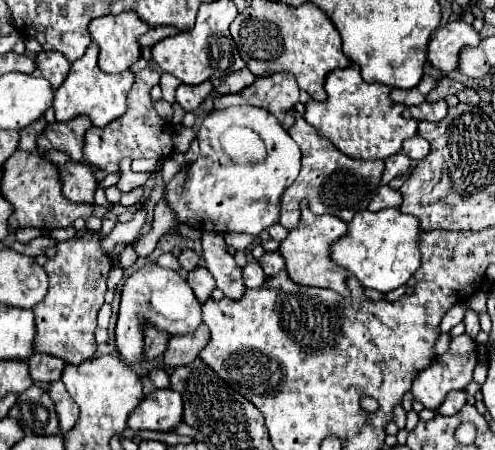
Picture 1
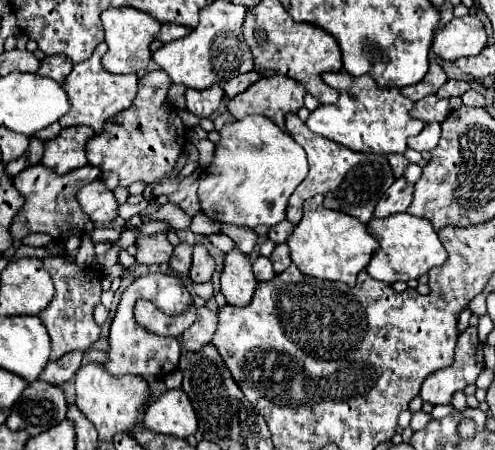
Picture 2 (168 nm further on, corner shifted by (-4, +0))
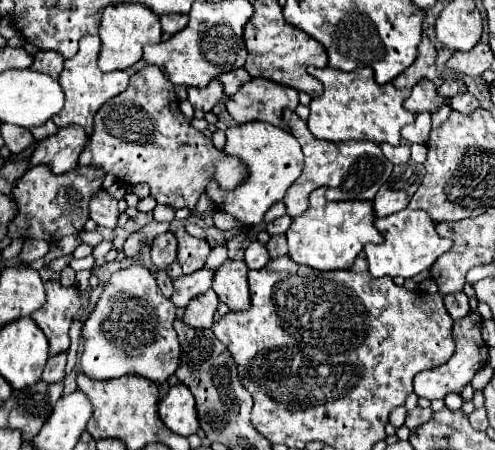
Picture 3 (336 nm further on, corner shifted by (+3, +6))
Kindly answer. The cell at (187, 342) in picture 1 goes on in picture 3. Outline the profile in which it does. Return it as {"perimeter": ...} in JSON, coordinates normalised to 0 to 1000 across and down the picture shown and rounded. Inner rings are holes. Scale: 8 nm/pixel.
{"perimeter":[[[422,642],[418,651],[406,651],[390,660],[390,669],[382,669],[370,696],[370,713],[386,727],[406,727],[406,731],[426,727],[438,682],[442,682],[442,660],[438,651],[430,651],[430,642]]]}

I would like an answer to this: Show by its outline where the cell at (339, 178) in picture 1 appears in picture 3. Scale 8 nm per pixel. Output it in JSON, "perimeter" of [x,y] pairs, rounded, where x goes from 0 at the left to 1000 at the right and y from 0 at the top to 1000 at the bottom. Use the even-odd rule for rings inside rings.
{"perimeter":[[[576,242],[572,269],[588,282],[588,296],[608,318],[616,340],[616,376],[608,393],[584,416],[572,451],[580,456],[580,478],[600,482],[620,469],[624,460],[624,433],[628,424],[644,416],[661,416],[661,442],[665,447],[749,447],[766,416],[786,398],[786,384],[794,380],[794,362],[774,344],[770,327],[754,313],[697,313],[697,318],[665,318],[644,313],[628,300],[620,287],[620,273],[600,260],[596,247]]]}

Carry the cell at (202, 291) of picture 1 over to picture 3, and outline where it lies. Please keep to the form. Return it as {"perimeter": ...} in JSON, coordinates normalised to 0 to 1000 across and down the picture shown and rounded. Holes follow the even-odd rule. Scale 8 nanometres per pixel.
{"perimeter":[[[370,504],[354,509],[358,527],[358,580],[366,584],[366,598],[374,611],[406,598],[414,589],[414,576],[426,558],[422,540],[402,527],[386,527]]]}

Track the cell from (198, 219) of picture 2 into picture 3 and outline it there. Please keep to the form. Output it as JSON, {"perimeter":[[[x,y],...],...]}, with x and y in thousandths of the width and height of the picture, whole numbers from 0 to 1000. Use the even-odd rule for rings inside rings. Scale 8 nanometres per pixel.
{"perimeter":[[[455,580],[434,607],[430,647],[467,691],[499,691],[507,682],[499,602],[495,580]]]}

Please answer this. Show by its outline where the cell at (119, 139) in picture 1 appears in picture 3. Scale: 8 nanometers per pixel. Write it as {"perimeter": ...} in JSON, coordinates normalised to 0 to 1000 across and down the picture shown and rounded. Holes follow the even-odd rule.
{"perimeter":[[[293,144],[277,158],[265,171],[261,198],[204,238],[204,251],[192,260],[188,300],[160,349],[160,367],[204,371],[253,411],[297,407],[317,451],[358,464],[390,464],[426,393],[455,393],[467,424],[499,393],[499,376],[483,353],[434,331],[430,313],[398,291],[386,264],[366,251],[349,184],[313,144]]]}

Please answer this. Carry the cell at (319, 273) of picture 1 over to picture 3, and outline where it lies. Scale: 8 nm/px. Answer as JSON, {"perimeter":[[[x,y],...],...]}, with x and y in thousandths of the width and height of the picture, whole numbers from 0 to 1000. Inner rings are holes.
{"perimeter":[[[657,416],[640,420],[624,438],[624,464],[596,482],[580,509],[584,531],[584,571],[604,584],[644,602],[705,598],[717,571],[733,558],[741,540],[770,540],[770,518],[758,509],[754,456],[749,447],[681,447],[669,451],[657,442]]]}

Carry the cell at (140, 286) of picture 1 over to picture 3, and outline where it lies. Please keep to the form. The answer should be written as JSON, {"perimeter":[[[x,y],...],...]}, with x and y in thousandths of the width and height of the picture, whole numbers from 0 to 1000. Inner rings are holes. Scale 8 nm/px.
{"perimeter":[[[265,589],[232,602],[168,722],[164,829],[192,847],[244,833],[285,833],[305,847],[333,851],[362,816],[362,758],[349,731],[354,678],[329,660],[313,629],[313,611],[297,593]]]}

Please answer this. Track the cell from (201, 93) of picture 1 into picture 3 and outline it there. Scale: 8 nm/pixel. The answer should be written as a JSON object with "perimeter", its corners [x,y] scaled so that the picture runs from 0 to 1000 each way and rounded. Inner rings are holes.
{"perimeter":[[[430,176],[418,193],[402,198],[402,193],[386,193],[382,198],[382,224],[394,242],[410,242],[414,251],[426,247],[442,220],[451,216],[451,189],[442,176]]]}

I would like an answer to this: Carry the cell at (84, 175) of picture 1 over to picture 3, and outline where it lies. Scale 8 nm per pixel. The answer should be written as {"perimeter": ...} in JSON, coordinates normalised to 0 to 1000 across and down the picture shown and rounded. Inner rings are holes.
{"perimeter":[[[208,420],[188,438],[188,447],[180,456],[180,469],[184,469],[184,487],[200,504],[220,504],[220,509],[236,504],[236,487],[240,487],[236,447],[228,447]]]}

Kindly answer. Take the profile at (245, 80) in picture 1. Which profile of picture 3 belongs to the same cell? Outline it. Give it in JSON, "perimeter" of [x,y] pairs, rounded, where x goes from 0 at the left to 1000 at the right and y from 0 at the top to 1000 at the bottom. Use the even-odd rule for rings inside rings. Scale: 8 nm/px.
{"perimeter":[[[479,153],[479,158],[463,158],[463,162],[451,162],[442,171],[442,180],[455,189],[455,211],[467,216],[471,207],[483,202],[483,193],[499,180],[507,180],[507,167],[495,158],[495,153]]]}

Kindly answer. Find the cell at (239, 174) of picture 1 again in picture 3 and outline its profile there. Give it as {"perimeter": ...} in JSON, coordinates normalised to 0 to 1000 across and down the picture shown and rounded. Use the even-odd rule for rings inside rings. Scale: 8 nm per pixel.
{"perimeter":[[[515,269],[459,287],[459,318],[451,336],[467,349],[483,349],[499,367],[503,393],[475,424],[451,424],[438,402],[426,402],[414,429],[434,447],[438,464],[471,478],[495,504],[523,500],[543,460],[576,438],[584,411],[592,411],[592,402],[600,402],[612,380],[612,336],[600,309],[576,287],[564,287],[543,273]]]}

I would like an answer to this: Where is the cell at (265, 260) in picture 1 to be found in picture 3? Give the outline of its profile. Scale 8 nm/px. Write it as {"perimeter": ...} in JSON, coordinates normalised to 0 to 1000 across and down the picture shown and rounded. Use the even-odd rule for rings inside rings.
{"perimeter":[[[552,522],[543,531],[543,540],[539,540],[539,558],[543,558],[543,567],[552,576],[580,567],[580,531],[576,531],[576,522]]]}

